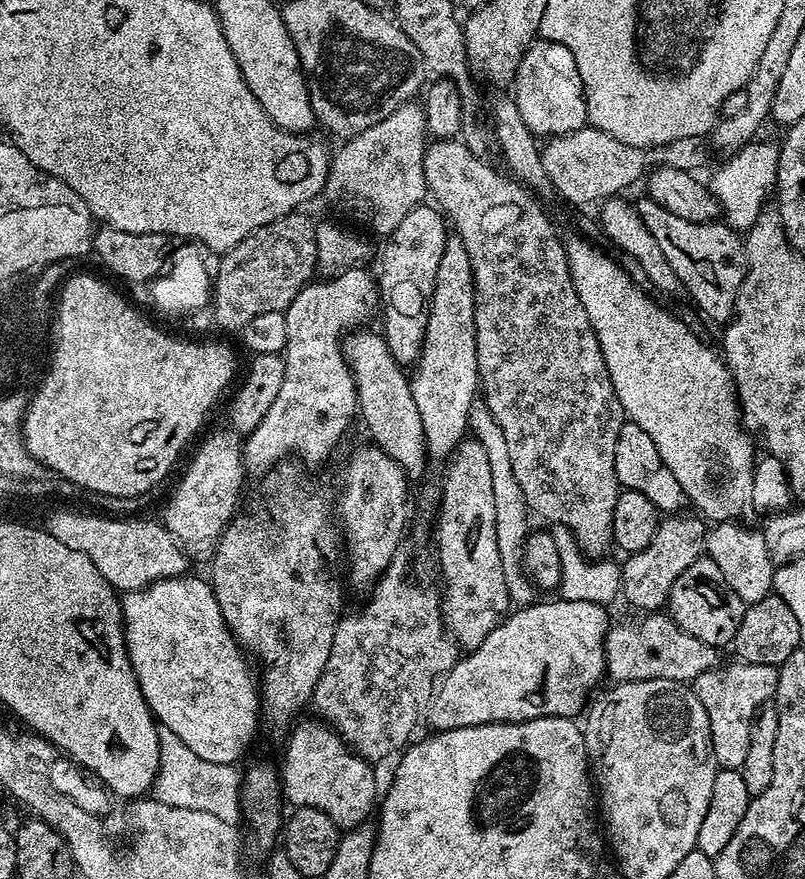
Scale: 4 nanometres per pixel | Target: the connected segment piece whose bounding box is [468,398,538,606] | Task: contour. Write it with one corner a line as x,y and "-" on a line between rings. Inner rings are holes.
477,398
470,406
468,426
471,435
478,442
482,442
486,455
490,457
490,475
494,490
494,534
498,536
498,558
502,558
502,574
506,574
506,590
513,605
527,606
537,599
538,592
524,571
526,505
522,489
519,488
514,478
514,470
510,467
510,446
506,446
502,428
498,426
498,422
494,422
494,414
490,414
490,406
486,406
483,398

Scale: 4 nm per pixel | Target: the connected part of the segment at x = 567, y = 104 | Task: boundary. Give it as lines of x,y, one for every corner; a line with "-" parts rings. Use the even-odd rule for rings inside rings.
533,40
516,71
514,99
522,122
537,138
565,136
588,124
582,78
574,54
553,40
-
544,136
544,137
543,137

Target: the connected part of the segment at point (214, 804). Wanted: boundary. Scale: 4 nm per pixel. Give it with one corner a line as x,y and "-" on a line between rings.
159,725
158,730
159,774
152,787
153,797
170,806
205,811
216,815
224,822
237,825
242,818
240,806
242,778
239,771
236,772
237,769
230,764
206,762
169,727

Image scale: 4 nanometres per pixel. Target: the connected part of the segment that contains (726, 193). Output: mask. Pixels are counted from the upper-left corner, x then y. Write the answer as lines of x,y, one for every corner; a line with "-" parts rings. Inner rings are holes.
751,144
740,148
708,180
709,191
719,202
725,223
740,232
752,228
765,209
767,194
769,197
776,183
779,151
775,147
758,145

